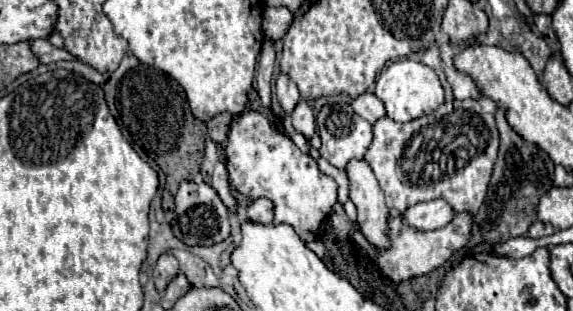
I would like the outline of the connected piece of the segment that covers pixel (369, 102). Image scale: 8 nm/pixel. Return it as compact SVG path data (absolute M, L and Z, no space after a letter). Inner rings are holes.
M363 92L363 94L359 94L357 98L353 98L351 100L351 108L355 110L355 114L359 114L361 118L365 118L367 122L375 122L377 118L381 118L381 116L385 116L385 106L383 106L383 102L375 96L375 94L371 94L371 92Z

